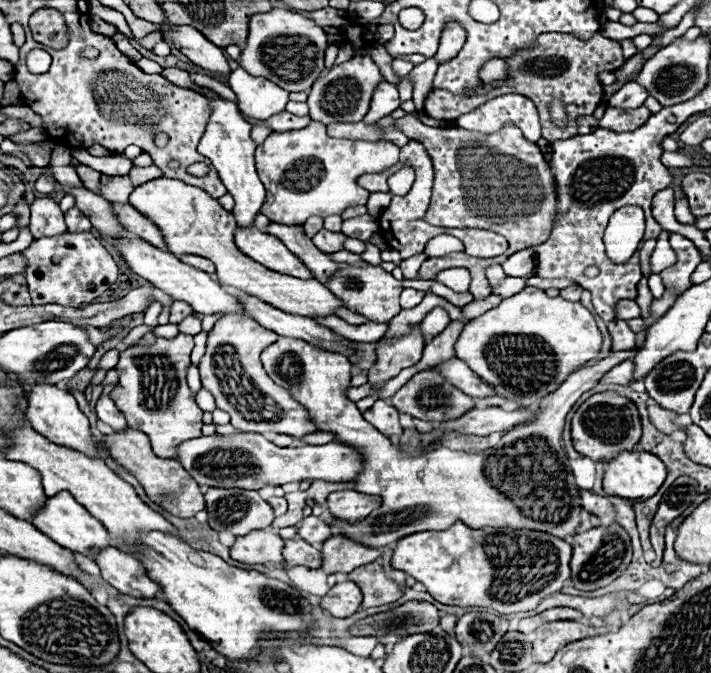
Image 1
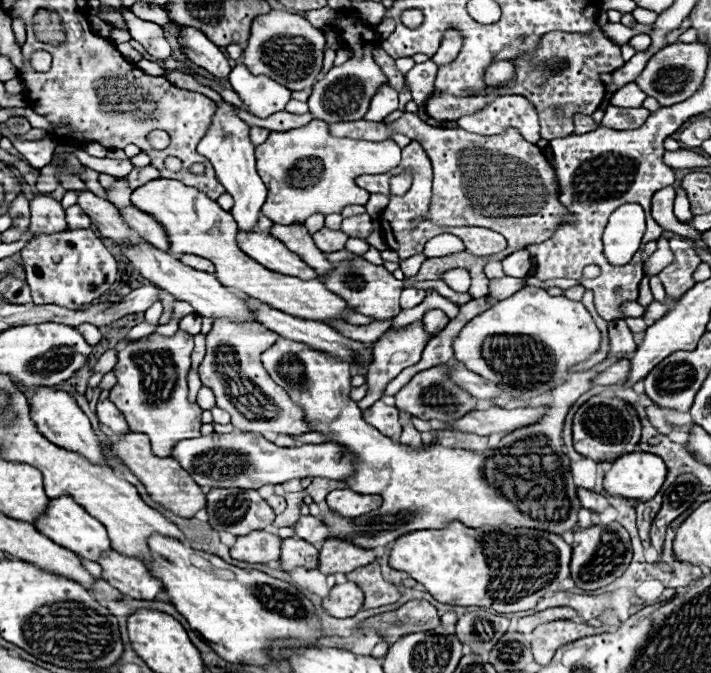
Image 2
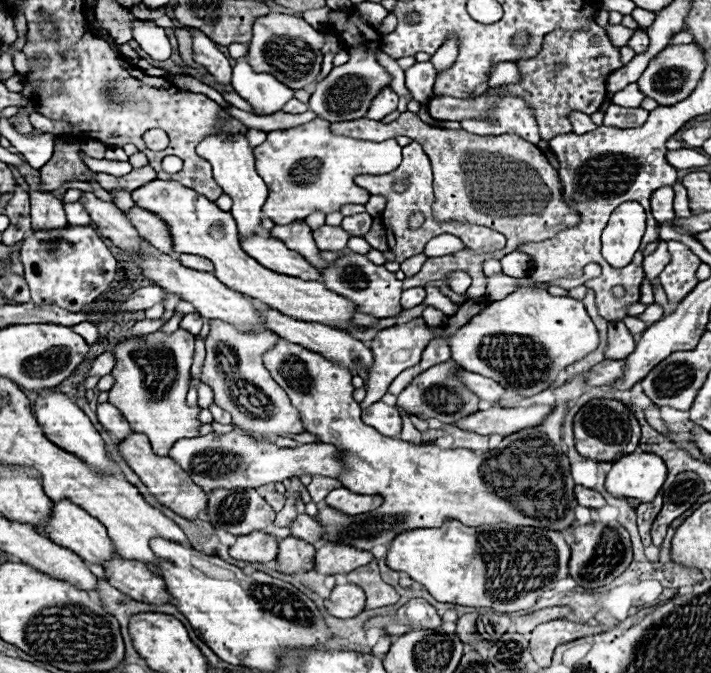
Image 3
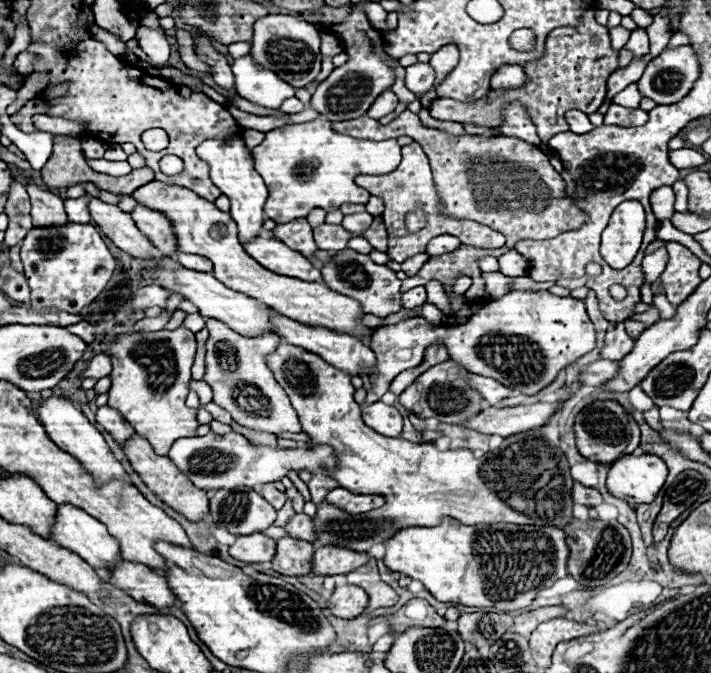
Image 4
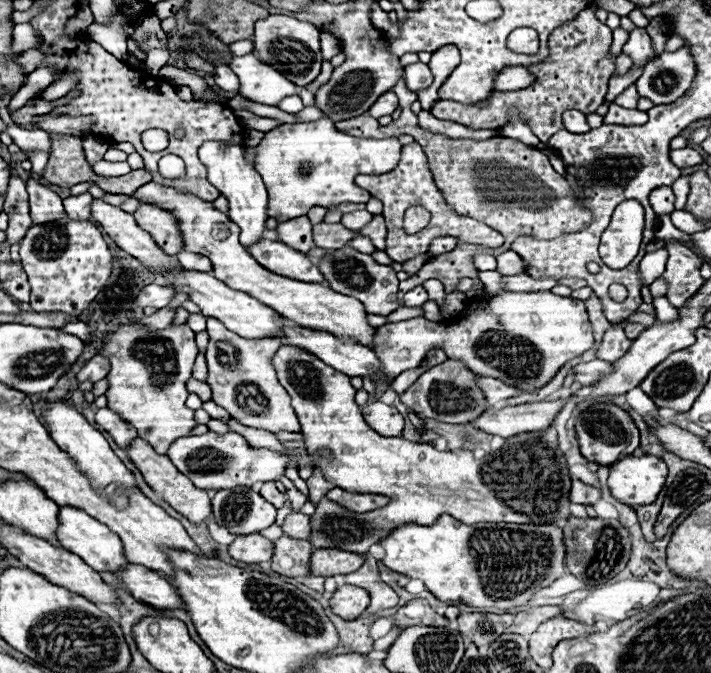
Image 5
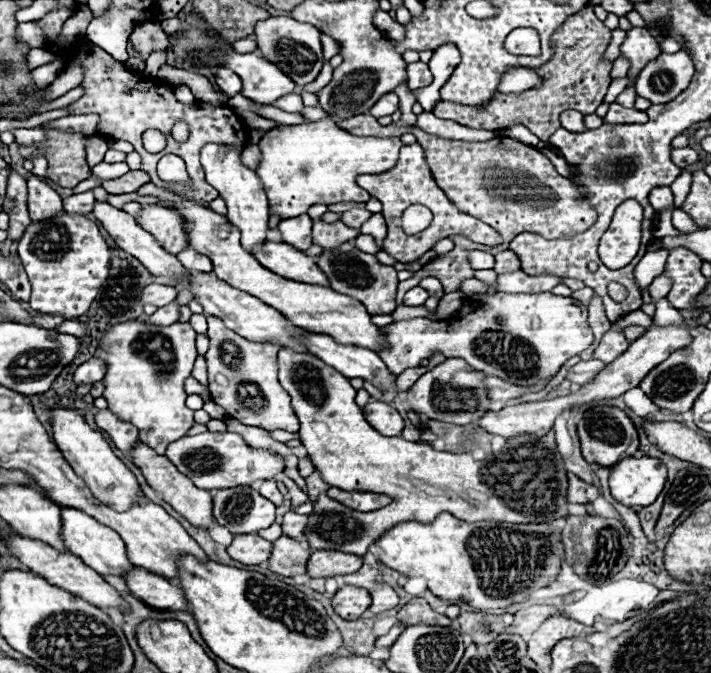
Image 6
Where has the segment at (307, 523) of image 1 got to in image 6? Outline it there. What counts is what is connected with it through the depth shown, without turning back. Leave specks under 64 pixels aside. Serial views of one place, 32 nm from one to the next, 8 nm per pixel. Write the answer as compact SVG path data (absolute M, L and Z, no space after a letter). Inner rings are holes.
M286 512L284 514L282 530L284 530L286 536L304 538L304 526L306 526L306 516L304 514L296 514L296 512Z

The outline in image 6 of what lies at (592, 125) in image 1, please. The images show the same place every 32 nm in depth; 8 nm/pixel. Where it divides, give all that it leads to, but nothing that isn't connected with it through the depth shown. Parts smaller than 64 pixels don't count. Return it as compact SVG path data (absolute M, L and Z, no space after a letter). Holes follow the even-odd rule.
M566 110L566 112L562 112L562 114L560 114L560 124L562 124L562 128L566 128L566 130L570 130L570 132L574 132L574 130L586 130L586 126L584 126L584 116L578 114L576 110Z

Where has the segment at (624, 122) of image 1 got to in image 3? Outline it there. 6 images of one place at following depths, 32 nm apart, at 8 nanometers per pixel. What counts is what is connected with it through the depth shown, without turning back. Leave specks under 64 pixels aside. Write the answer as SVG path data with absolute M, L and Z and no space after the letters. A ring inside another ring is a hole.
M610 104L610 108L604 114L606 126L622 126L622 128L638 128L642 122L646 122L648 112L642 108L622 108L616 104Z

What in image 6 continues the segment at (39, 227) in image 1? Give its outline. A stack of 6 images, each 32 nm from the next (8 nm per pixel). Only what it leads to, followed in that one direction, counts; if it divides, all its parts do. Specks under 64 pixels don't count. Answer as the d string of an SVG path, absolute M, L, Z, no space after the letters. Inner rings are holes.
M28 176L28 214L32 220L50 218L62 210L60 194L40 176Z

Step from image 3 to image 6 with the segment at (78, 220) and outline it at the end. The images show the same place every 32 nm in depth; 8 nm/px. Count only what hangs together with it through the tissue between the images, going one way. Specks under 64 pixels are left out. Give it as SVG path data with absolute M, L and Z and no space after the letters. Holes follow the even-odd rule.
M80 192L80 194L72 194L68 198L64 198L64 210L70 214L88 214L94 208L94 192Z

